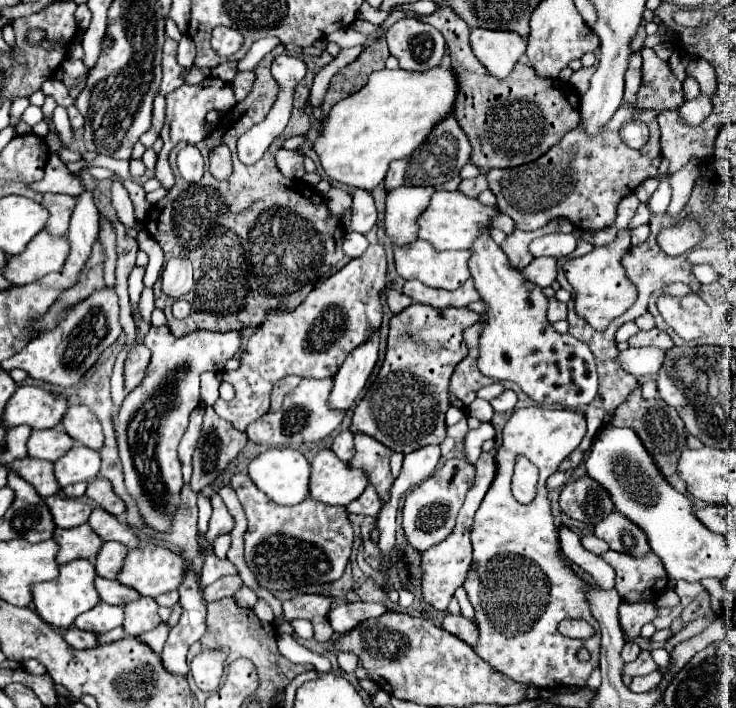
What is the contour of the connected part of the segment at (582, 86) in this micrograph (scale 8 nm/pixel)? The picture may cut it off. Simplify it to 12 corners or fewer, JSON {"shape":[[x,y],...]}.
{"shape":[[596,67],[572,73],[570,83],[580,95],[590,87]]}

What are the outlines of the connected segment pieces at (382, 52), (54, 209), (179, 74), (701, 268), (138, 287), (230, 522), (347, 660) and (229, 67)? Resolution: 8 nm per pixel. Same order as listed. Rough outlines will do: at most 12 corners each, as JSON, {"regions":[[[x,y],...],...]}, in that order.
{"regions":[[[380,37],[354,63],[334,75],[322,107],[360,91],[386,67],[388,43]],[[46,193],[46,229],[66,235],[76,197]],[[166,39],[160,95],[184,83],[184,69],[176,63],[174,39]],[[696,265],[694,275],[700,283],[714,283],[718,273],[712,265]],[[144,267],[132,269],[128,277],[130,301],[134,307],[134,318],[140,320],[136,303],[144,289],[142,277]],[[212,499],[208,541],[234,529],[222,499]],[[341,652],[337,657],[339,668],[355,672],[359,659],[353,653]],[[224,61],[212,75],[230,83],[236,75],[236,61]]]}

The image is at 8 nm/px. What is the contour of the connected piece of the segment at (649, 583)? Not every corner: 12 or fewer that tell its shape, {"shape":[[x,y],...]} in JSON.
{"shape":[[608,551],[622,601],[656,601],[668,585],[654,553]]}

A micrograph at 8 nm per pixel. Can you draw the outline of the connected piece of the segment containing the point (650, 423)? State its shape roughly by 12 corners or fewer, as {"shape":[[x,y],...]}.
{"shape":[[640,387],[612,425],[634,427],[666,479],[682,493],[678,459],[686,449],[680,415]]}

